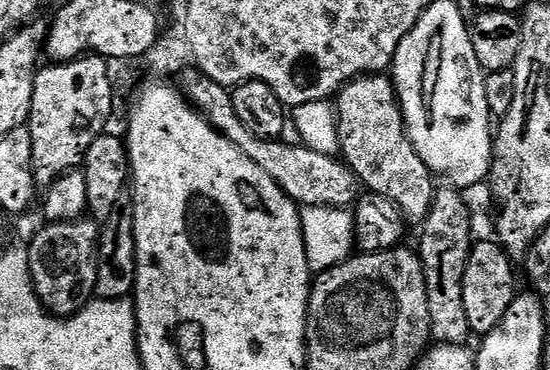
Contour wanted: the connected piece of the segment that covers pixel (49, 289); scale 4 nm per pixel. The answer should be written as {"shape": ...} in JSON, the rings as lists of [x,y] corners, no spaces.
{"shape":[[[76,219],[45,223],[42,226],[34,235],[33,242],[27,245],[33,290],[54,317],[72,317],[94,300],[97,291],[99,225],[92,219]]]}

